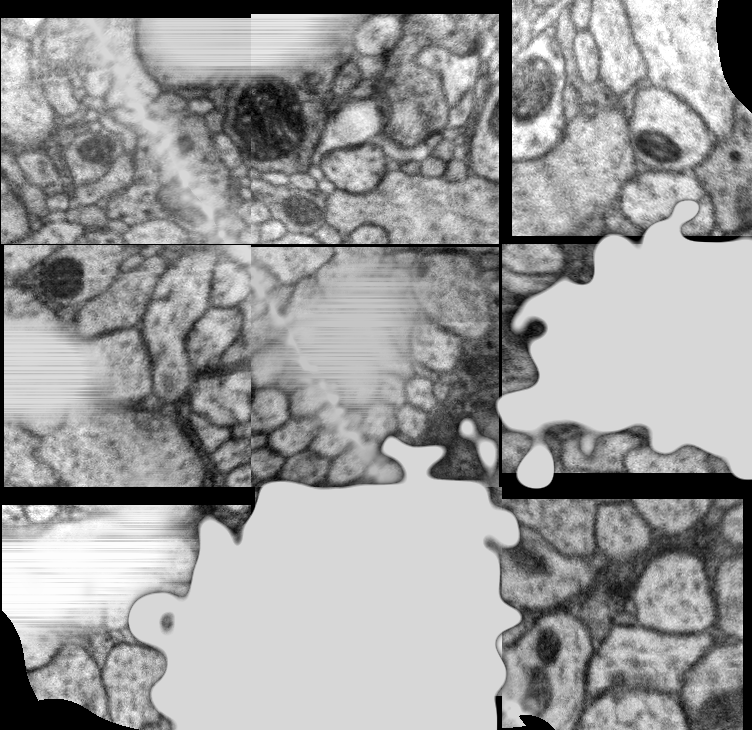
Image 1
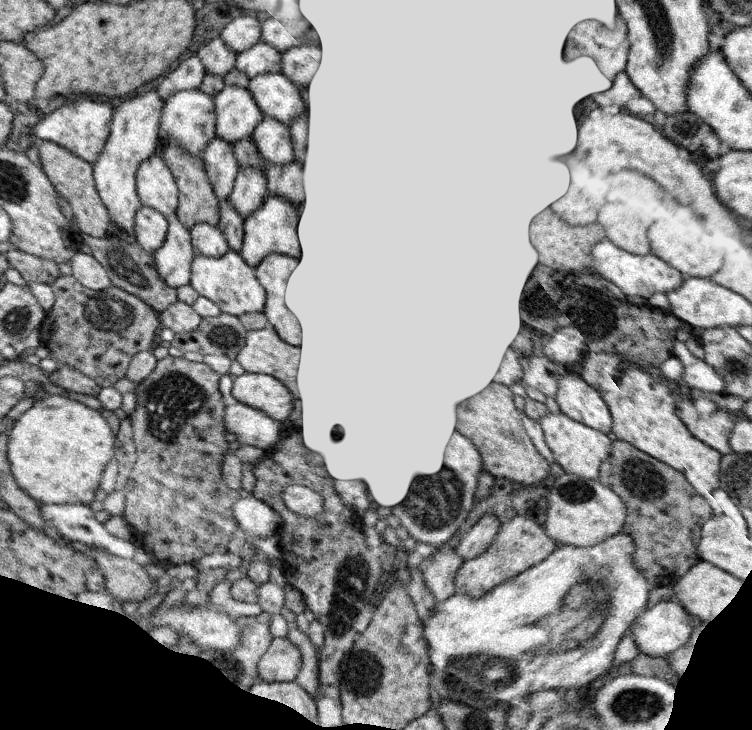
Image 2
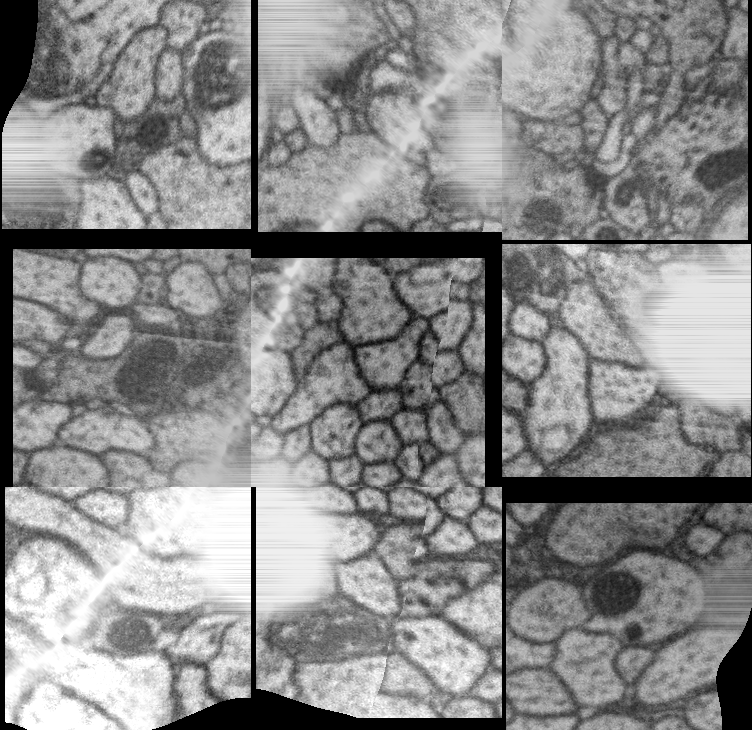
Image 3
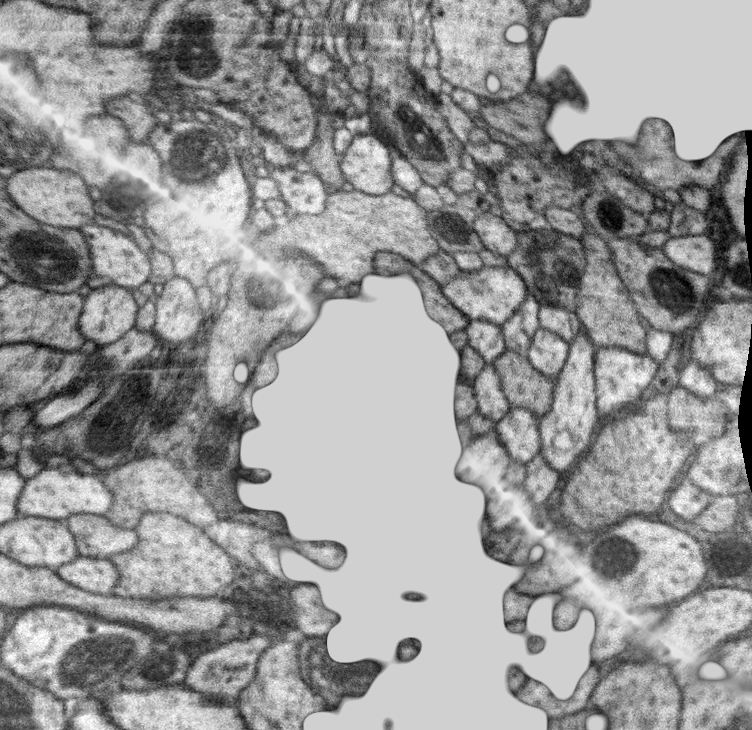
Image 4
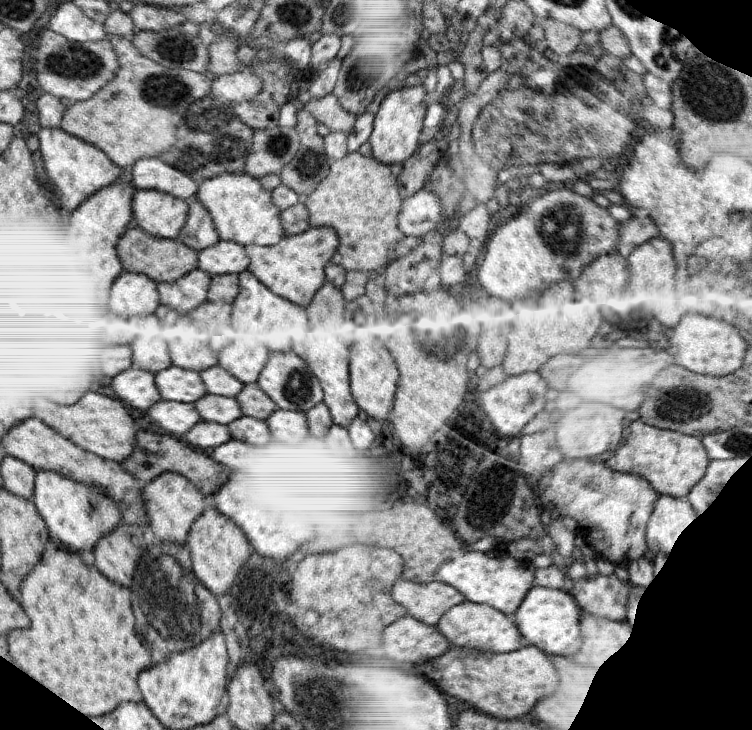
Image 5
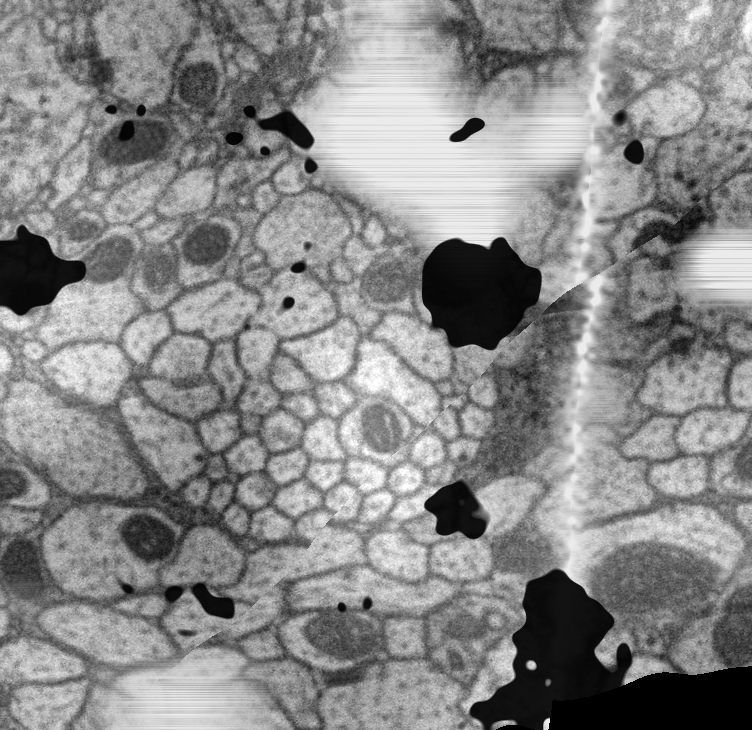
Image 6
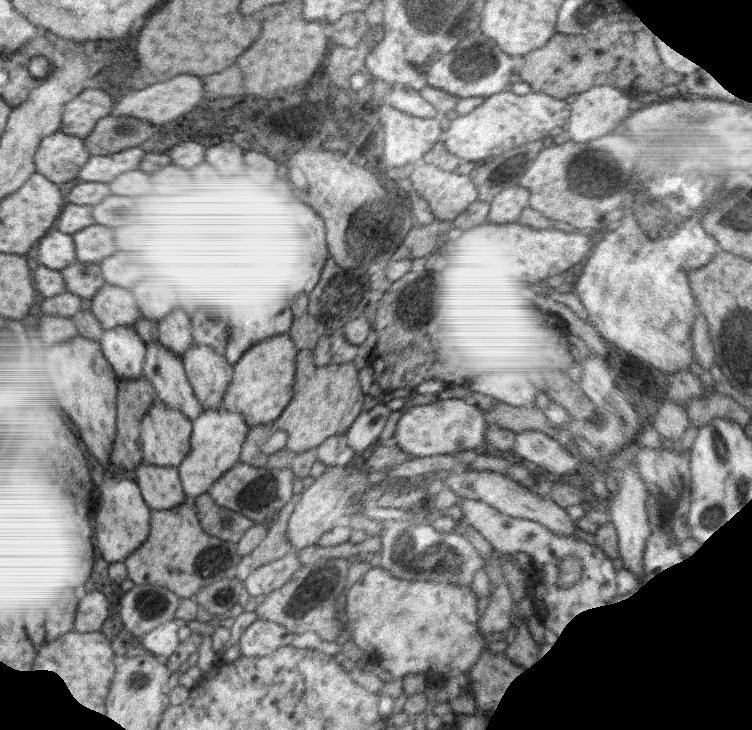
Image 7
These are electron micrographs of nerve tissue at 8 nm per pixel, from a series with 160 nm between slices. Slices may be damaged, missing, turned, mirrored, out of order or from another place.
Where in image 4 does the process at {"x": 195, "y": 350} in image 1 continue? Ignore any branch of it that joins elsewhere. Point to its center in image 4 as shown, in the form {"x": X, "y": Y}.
{"x": 546, "y": 353}

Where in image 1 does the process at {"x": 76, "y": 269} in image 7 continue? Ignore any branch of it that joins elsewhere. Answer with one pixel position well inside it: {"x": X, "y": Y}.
{"x": 266, "y": 465}

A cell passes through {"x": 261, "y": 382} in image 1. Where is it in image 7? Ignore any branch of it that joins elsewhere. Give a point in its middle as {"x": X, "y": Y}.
{"x": 174, "y": 333}

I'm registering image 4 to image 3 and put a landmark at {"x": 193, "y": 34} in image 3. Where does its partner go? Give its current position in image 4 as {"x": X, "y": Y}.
{"x": 151, "y": 121}

